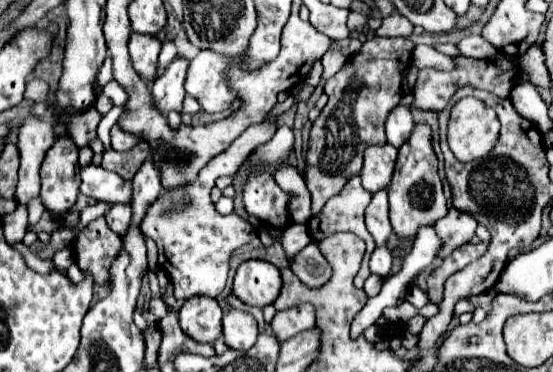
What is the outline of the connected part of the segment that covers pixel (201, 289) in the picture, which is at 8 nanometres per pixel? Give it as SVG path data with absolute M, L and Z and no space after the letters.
M289 95L285 103L277 103L267 117L261 123L255 123L247 127L225 153L219 153L205 165L197 179L181 185L177 189L165 189L155 203L147 207L147 213L141 221L141 231L157 243L159 249L159 267L169 275L173 283L173 293L175 299L189 299L193 295L209 295L217 297L225 289L227 281L227 271L229 271L229 257L235 249L239 249L243 243L249 243L255 237L255 227L231 213L231 215L221 215L217 213L213 201L211 201L211 191L215 187L215 179L223 175L233 175L245 157L259 145L269 141L275 131L277 131L277 115L283 111L291 109L295 105L295 97Z

